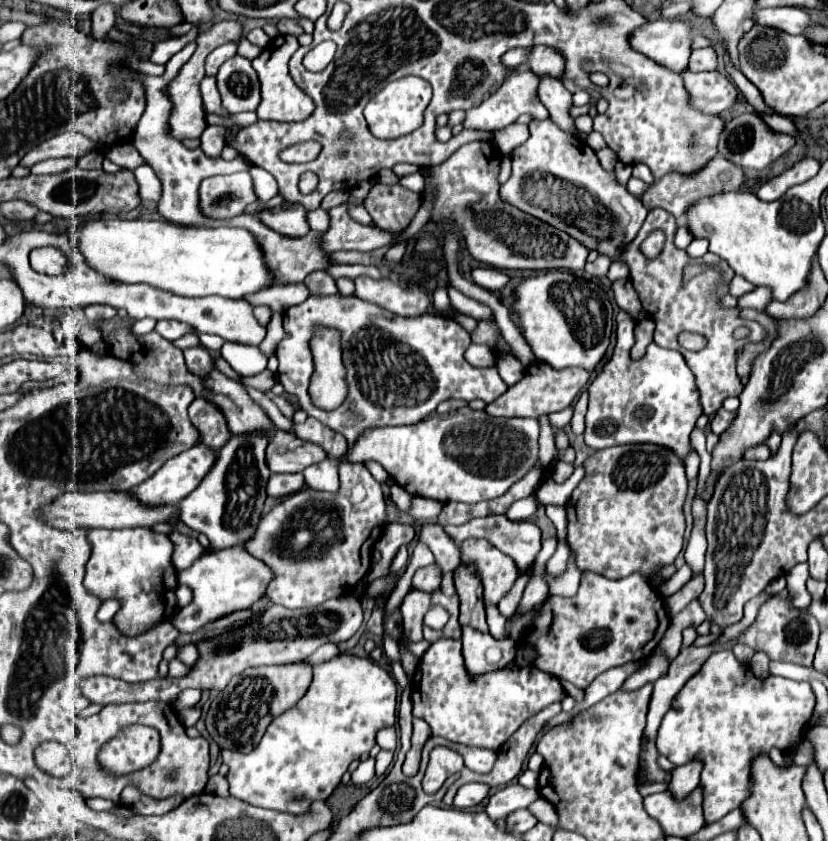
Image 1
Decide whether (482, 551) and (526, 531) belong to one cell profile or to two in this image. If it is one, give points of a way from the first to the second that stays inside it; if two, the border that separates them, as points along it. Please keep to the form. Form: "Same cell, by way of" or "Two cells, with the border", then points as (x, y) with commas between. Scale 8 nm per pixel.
Two cells, with the border (460, 546), (468, 538), (486, 539), (496, 546), (498, 550), (507, 554), (511, 561), (514, 561), (515, 569), (518, 569), (519, 575)

